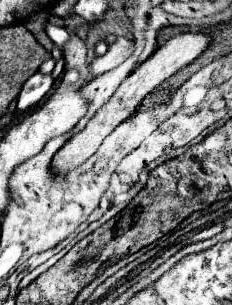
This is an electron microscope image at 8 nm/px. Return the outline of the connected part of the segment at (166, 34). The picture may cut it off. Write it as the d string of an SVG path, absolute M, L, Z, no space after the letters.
M188 25L169 26L162 28L157 37L158 46L159 47L162 46L166 41L168 41L176 34L179 34L180 32L191 31L192 28L193 28L192 26L188 26Z

